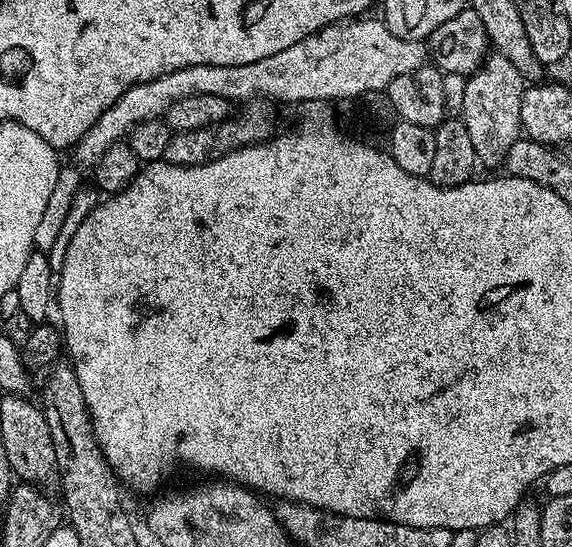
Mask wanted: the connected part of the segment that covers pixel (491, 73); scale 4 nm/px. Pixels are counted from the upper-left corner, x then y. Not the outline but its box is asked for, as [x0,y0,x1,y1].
[458,52,526,167]

